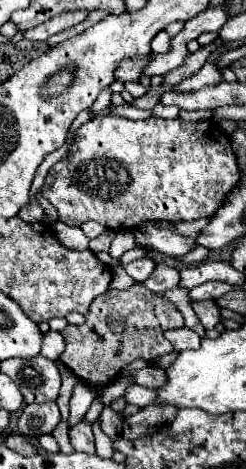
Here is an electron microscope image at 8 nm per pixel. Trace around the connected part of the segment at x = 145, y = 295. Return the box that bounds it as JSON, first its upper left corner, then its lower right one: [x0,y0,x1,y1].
[59,282,183,388]

